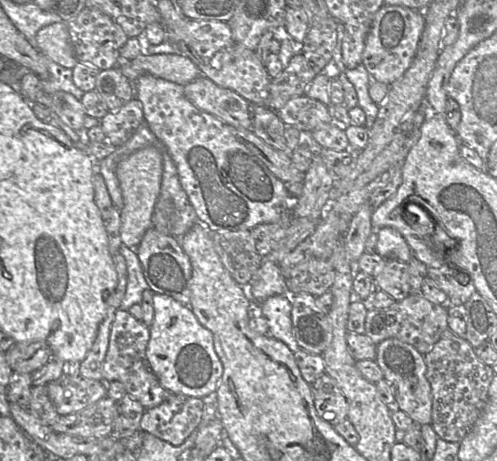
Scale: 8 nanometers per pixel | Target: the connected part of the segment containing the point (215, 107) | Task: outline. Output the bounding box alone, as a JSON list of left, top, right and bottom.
[184,76,253,130]

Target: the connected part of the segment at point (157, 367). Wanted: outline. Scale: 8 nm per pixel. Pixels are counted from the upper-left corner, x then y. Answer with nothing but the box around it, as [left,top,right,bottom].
[146,294,223,398]

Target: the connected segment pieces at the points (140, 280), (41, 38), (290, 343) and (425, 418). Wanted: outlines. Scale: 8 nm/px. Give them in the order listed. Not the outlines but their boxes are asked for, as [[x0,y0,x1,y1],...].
[[120,243,149,311],[35,22,79,69],[252,294,298,353],[376,338,432,426]]

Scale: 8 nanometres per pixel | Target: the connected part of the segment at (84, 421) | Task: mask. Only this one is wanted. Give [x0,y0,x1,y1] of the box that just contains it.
[51,397,117,439]

